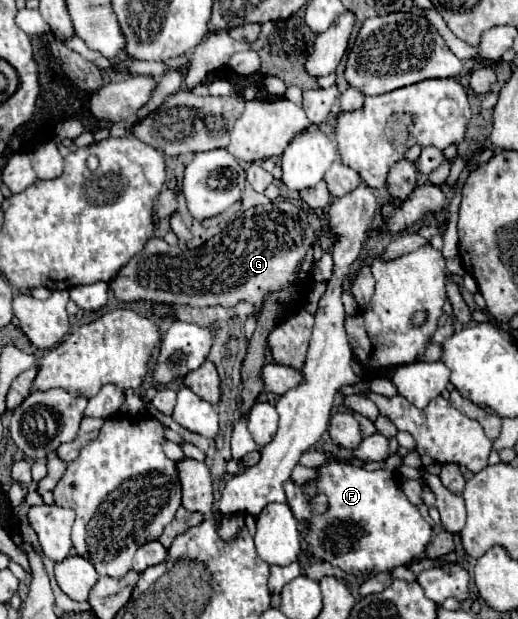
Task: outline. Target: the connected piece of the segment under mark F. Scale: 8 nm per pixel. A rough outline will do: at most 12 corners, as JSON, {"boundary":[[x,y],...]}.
{"boundary":[[320,466],[328,512],[304,554],[364,576],[406,566],[432,526],[394,472]]}

